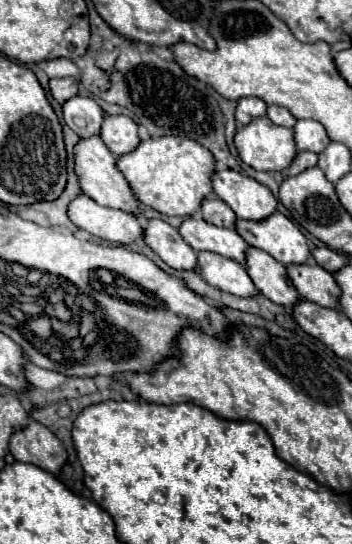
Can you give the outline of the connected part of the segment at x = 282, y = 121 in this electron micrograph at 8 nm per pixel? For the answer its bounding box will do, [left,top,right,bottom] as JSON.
[267,106,297,128]

